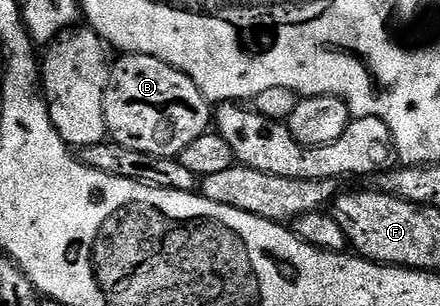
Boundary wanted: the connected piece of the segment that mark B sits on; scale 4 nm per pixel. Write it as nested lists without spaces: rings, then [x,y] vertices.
[[[125,53],[120,58],[121,60],[117,64],[114,62],[110,66],[109,82],[105,84],[105,129],[108,138],[119,145],[127,145],[127,149],[135,149],[139,153],[151,153],[155,157],[171,157],[172,159],[180,157],[183,149],[187,149],[187,145],[191,145],[191,141],[195,141],[195,137],[204,135],[206,131],[210,130],[211,104],[209,100],[205,98],[205,94],[195,85],[195,81],[191,81],[191,77],[187,77],[179,69],[175,69],[155,57]]]

